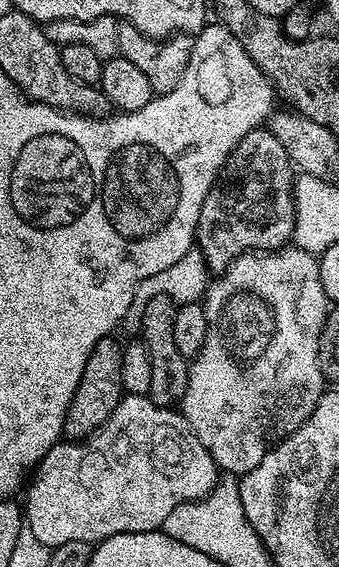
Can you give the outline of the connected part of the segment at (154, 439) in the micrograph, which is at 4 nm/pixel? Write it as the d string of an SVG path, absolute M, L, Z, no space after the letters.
M147 396L121 397L118 407L86 443L57 443L31 474L32 502L26 505L34 539L55 547L64 541L99 543L123 533L151 533L163 526L166 515L187 501L204 496L218 479L214 459L198 443L192 428L175 408L155 405Z

